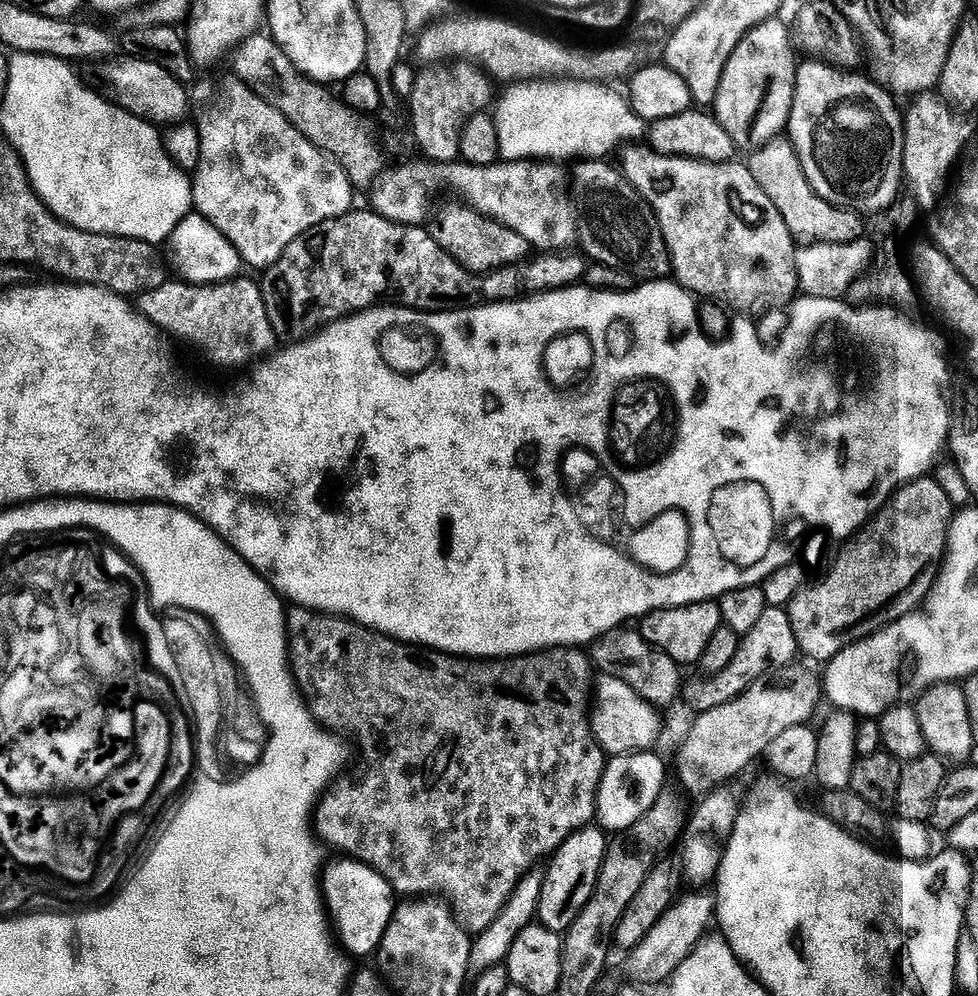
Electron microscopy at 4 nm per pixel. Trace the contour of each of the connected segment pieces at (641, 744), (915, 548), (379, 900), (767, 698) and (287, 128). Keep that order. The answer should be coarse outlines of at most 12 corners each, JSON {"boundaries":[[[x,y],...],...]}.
{"boundaries":[[[601,675],[592,734],[609,757],[657,747],[662,716],[626,682]],[[913,480],[793,598],[821,662],[945,555],[954,507]],[[340,858],[322,900],[345,953],[371,957],[394,911],[373,868]],[[812,676],[705,707],[675,753],[695,798],[822,704]],[[232,74],[190,92],[192,203],[245,265],[354,184]]]}

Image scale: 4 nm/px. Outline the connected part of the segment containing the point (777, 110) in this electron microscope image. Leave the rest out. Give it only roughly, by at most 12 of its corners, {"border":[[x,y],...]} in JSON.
{"border":[[753,25],[723,70],[714,115],[736,143],[787,127],[789,25]]}

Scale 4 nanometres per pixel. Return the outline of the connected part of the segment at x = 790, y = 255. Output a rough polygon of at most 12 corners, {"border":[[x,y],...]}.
{"border":[[650,146],[632,187],[674,280],[740,307],[798,296],[792,231],[747,163]]}

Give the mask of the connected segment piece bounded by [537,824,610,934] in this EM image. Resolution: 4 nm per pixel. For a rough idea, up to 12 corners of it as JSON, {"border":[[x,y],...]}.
{"border":[[605,829],[553,855],[539,923],[564,934],[591,901],[610,850]]}

